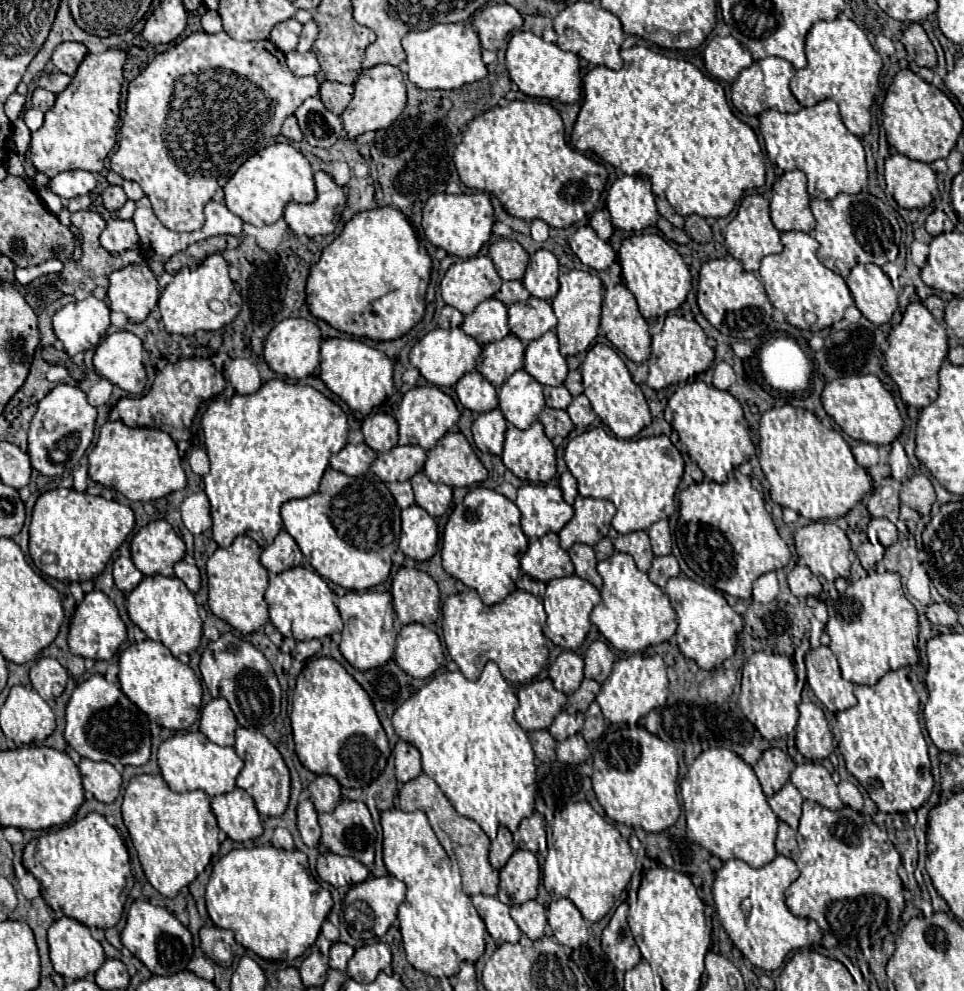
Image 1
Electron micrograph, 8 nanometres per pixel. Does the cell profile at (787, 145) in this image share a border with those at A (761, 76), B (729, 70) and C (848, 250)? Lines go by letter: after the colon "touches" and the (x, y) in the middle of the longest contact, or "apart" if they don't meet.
A: touches (781, 111)
B: apart
C: touches (838, 194)

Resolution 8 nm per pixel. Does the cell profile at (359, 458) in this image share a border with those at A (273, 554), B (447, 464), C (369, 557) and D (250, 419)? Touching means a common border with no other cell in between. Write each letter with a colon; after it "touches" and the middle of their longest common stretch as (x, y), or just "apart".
A: apart
B: apart
C: touches (347, 474)
D: touches (335, 453)

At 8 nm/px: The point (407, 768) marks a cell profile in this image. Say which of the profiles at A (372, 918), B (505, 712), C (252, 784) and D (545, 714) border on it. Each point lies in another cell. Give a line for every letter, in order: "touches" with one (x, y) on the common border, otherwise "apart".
A: apart
B: touches (417, 750)
C: apart
D: apart

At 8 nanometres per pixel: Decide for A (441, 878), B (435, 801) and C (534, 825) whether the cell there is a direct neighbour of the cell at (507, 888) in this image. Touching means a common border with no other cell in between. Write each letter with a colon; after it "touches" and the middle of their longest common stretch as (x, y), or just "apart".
A: apart
B: touches (498, 882)
C: touches (530, 851)

